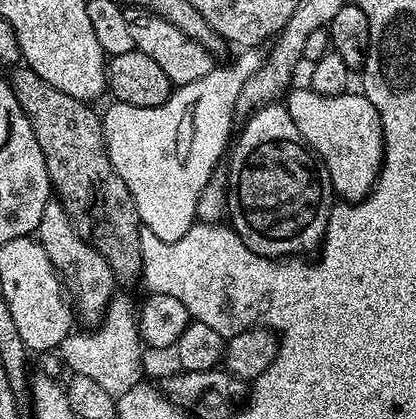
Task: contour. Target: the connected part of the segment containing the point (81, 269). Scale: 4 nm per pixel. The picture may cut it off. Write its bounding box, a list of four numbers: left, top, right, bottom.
[35,201,115,325]

